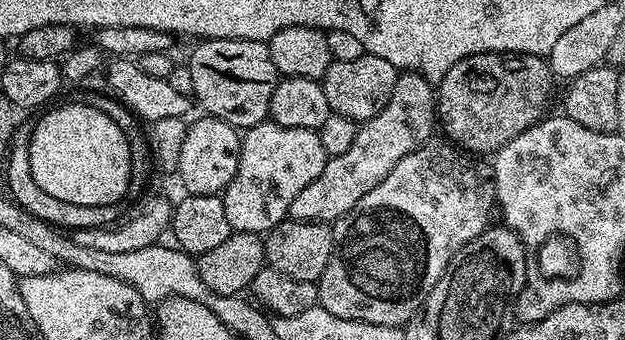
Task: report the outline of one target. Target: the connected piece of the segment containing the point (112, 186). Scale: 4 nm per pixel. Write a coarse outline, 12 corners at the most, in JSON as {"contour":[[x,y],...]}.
{"contour":[[89,103],[30,130],[36,184],[75,205],[119,204],[133,151]]}

